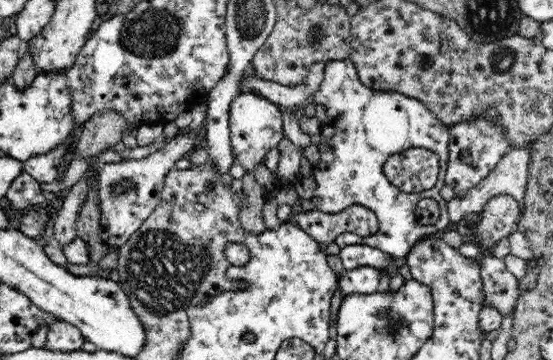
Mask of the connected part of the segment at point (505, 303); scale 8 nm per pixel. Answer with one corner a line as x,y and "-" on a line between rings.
491,256
479,262
484,283
484,306
496,307
504,316
517,303
521,291
519,280
507,269
502,259

